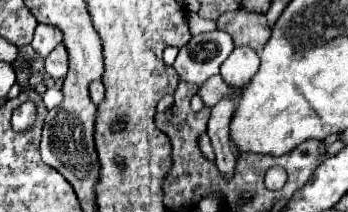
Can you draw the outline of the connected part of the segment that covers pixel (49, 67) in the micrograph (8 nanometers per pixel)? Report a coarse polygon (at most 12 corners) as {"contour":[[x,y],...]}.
{"contour":[[64,44],[46,56],[46,72],[52,78],[64,78],[68,56]]}

